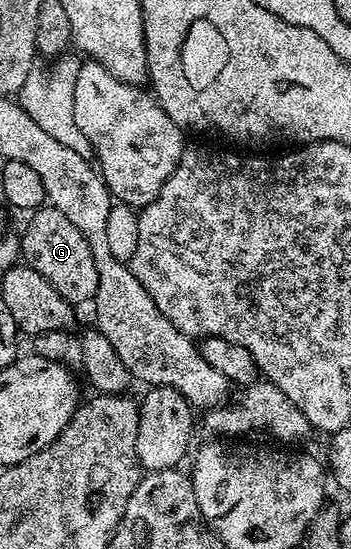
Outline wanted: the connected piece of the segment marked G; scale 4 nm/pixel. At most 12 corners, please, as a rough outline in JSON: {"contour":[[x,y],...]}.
{"contour":[[52,205],[21,235],[24,262],[70,304],[92,300],[90,238]]}

